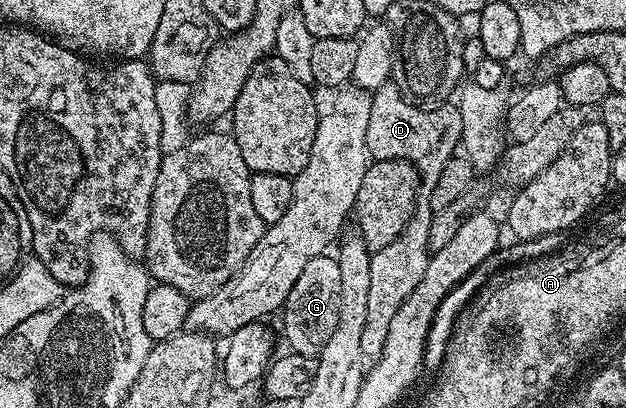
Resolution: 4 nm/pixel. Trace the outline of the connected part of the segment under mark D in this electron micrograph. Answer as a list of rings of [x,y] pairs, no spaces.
[[[396,81],[384,82],[380,88],[372,91],[371,120],[367,120],[367,148],[370,159],[382,162],[388,158],[405,158],[417,169],[419,193],[417,207],[407,220],[407,228],[387,244],[369,255],[371,264],[371,289],[367,296],[367,320],[363,324],[363,356],[366,363],[372,364],[383,352],[383,343],[387,341],[387,332],[391,329],[391,320],[399,312],[399,304],[411,292],[415,284],[427,272],[431,253],[428,246],[431,222],[434,211],[429,197],[443,166],[454,156],[461,140],[460,112],[453,104],[441,104],[436,108],[422,108],[414,104],[401,93]]]

